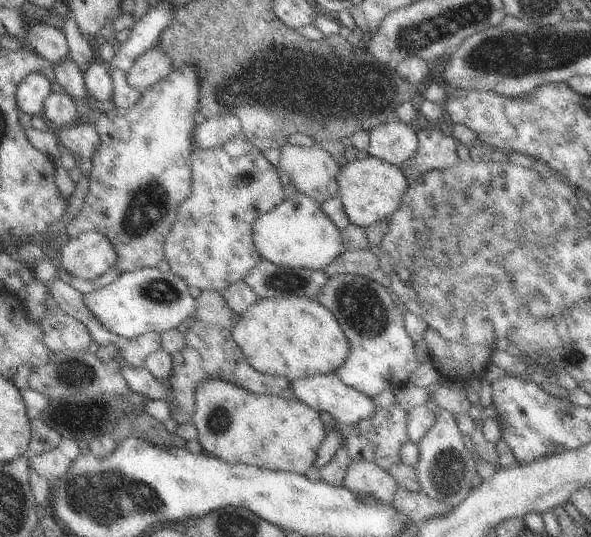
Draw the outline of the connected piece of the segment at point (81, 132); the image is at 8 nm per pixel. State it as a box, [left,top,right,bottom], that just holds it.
[57,123,101,159]

